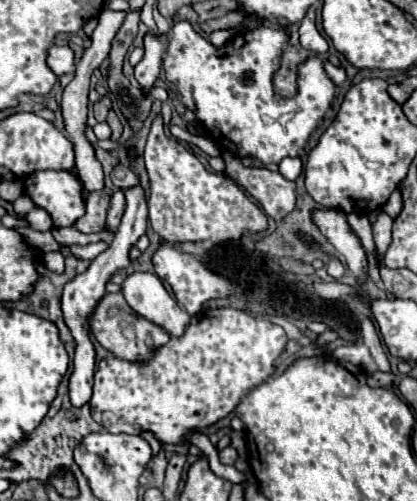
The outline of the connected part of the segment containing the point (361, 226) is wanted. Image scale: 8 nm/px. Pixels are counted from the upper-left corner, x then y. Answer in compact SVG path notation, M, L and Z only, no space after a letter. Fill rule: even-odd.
M351 213L351 215L347 215L347 223L351 225L351 229L355 229L355 235L361 239L361 245L367 249L367 253L375 255L375 245L373 245L373 237L371 237L371 223L369 223L367 215Z

